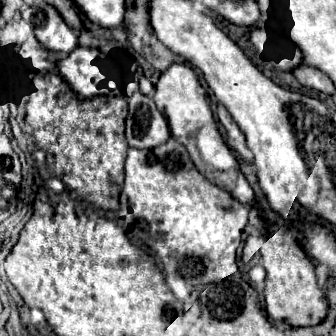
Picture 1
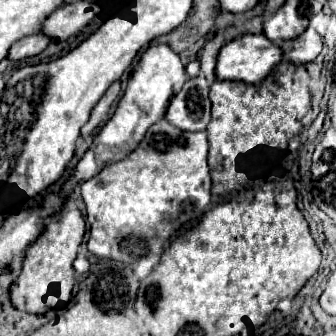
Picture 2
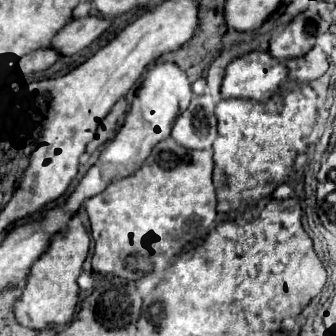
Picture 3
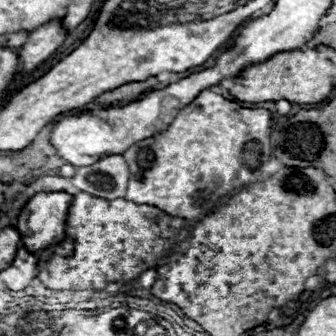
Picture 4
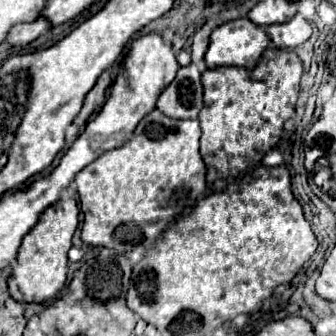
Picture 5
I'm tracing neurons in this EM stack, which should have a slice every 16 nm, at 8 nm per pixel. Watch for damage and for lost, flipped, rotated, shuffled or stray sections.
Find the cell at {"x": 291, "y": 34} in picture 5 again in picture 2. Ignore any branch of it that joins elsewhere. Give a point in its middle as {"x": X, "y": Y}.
{"x": 307, "y": 45}

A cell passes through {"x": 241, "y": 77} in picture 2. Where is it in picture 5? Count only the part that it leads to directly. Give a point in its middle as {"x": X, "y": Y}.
{"x": 239, "y": 44}

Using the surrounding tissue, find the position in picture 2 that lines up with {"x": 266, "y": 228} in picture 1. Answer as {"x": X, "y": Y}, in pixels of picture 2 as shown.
{"x": 62, "y": 200}

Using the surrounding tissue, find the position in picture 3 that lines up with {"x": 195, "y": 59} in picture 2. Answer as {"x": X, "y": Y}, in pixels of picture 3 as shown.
{"x": 201, "y": 76}

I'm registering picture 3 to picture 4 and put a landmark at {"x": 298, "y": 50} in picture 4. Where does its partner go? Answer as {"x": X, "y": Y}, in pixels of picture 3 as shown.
{"x": 26, "y": 282}

